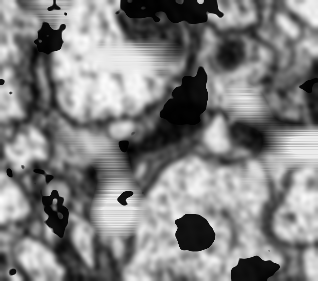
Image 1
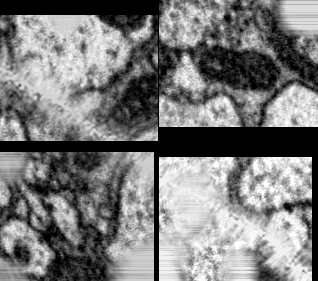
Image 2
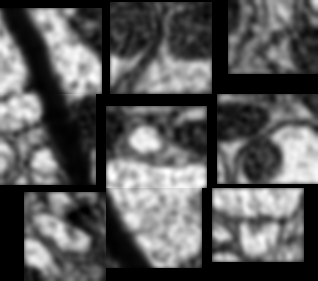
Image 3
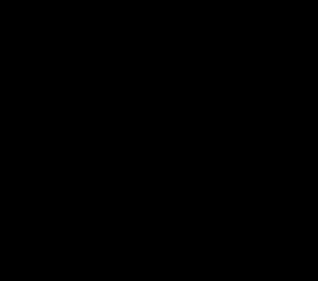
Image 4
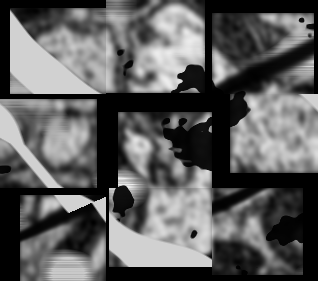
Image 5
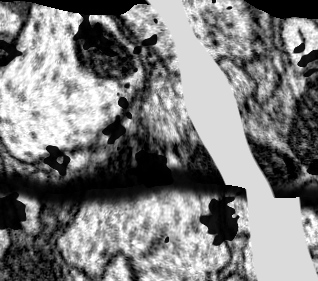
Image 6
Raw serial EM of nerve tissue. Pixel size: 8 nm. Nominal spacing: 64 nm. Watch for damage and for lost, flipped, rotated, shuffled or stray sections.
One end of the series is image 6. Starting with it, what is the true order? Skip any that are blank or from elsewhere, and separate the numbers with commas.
6, 2, 1, 5, 3

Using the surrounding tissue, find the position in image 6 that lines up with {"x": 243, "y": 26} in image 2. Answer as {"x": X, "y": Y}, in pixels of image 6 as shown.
{"x": 262, "y": 117}

